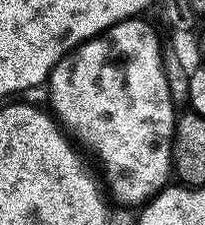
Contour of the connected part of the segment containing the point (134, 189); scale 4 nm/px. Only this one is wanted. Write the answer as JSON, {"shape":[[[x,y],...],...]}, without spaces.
{"shape":[[[131,17],[91,37],[66,53],[49,78],[50,112],[99,160],[110,200],[134,207],[146,205],[172,180],[171,144],[177,116],[165,79],[164,46],[159,45],[158,31],[143,20]]]}

